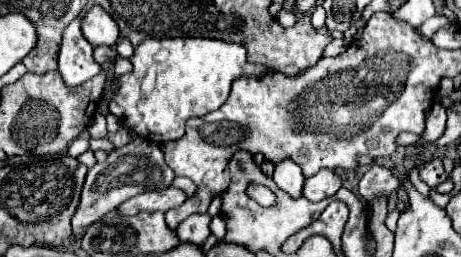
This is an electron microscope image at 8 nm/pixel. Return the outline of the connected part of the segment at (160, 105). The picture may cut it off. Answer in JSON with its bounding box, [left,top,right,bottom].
[109,37,267,143]

